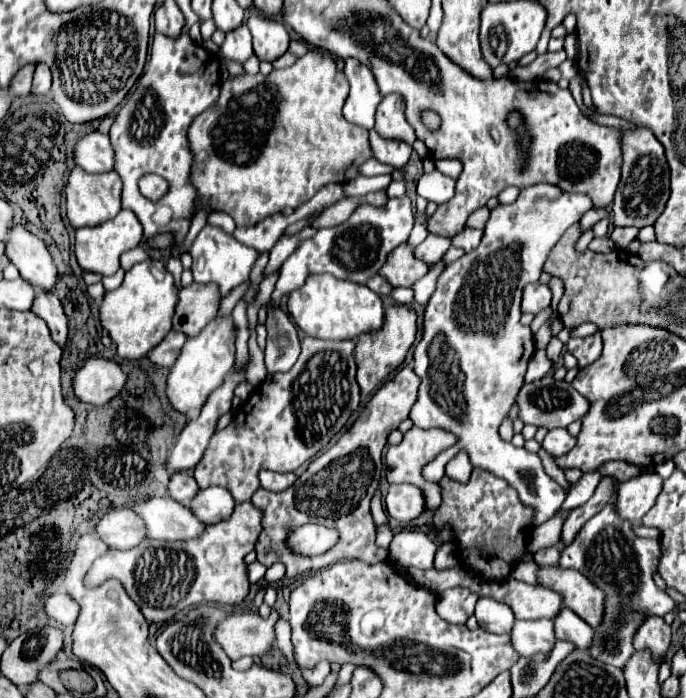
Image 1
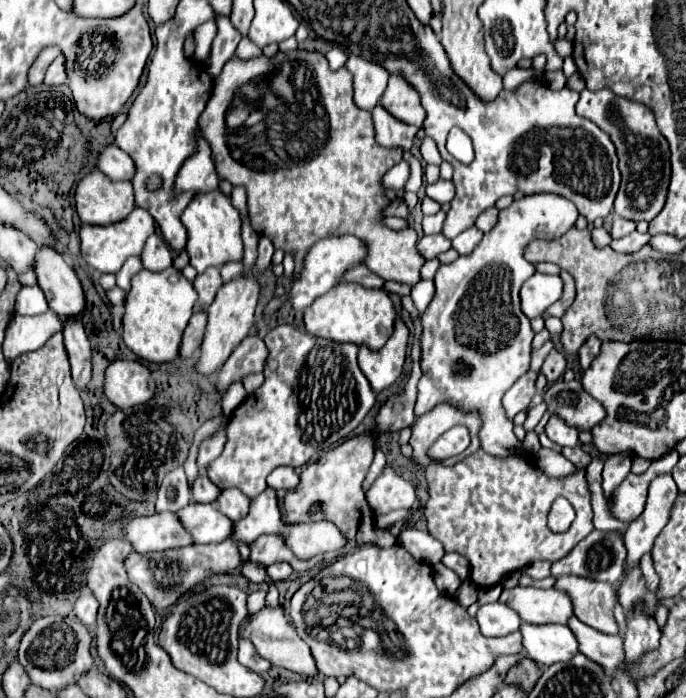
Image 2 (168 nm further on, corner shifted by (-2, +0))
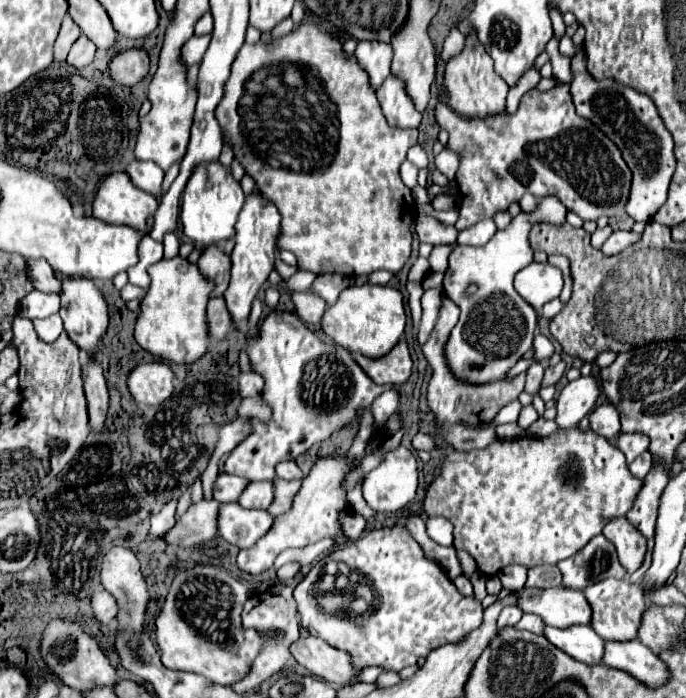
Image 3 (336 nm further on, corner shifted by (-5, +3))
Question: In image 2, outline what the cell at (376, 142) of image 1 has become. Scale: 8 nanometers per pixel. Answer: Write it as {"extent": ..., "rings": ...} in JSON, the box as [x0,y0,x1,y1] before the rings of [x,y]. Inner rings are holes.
{"extent":[372,104,418,150],"rings":[[[378,104],[372,110],[374,116],[374,126],[376,126],[376,140],[378,144],[392,148],[392,146],[400,146],[404,150],[412,148],[412,142],[416,138],[418,128],[412,124],[404,124],[400,120],[396,120],[390,112],[386,112],[382,108],[382,104]]]}

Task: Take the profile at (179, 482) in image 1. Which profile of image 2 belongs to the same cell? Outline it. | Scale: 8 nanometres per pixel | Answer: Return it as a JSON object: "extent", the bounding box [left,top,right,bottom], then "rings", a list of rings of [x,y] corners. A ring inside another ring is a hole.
{"extent":[192,472,222,502],"rings":[[[200,472],[194,486],[192,486],[192,500],[194,502],[216,502],[220,492],[222,490],[208,480],[206,472]]]}

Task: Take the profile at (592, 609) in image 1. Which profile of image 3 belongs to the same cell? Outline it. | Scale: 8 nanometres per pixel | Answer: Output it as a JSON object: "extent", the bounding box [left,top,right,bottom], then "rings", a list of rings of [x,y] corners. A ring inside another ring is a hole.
{"extent":[583,579,645,641],"rings":[[[605,579],[595,585],[587,585],[583,589],[583,595],[591,605],[591,611],[593,611],[591,627],[599,637],[607,641],[629,641],[637,637],[637,627],[645,611],[645,601],[643,601],[639,583],[631,583],[629,579]]]}

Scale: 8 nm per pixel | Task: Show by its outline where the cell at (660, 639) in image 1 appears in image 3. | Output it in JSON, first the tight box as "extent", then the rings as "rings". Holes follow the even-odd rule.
{"extent":[603,517,647,575],"rings":[[[617,517],[615,521],[609,521],[603,529],[603,535],[617,547],[619,563],[625,567],[627,575],[643,565],[647,539],[625,517]]]}

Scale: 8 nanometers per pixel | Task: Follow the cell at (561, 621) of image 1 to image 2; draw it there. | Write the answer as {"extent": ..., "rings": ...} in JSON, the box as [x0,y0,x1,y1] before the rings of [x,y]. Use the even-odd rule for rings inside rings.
{"extent":[568,616,624,672],"rings":[[[572,616],[568,626],[578,638],[580,652],[590,660],[596,660],[596,664],[600,664],[604,672],[614,670],[624,660],[624,638],[596,632],[594,628],[582,624],[576,616]]]}

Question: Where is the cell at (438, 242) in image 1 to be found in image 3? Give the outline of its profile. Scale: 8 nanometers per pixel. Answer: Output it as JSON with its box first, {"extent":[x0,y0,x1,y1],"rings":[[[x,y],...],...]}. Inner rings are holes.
{"extent":[417,217,457,245],"rings":[[[419,217],[417,233],[421,243],[429,245],[453,245],[457,241],[457,231],[453,227],[441,225],[431,217]]]}

